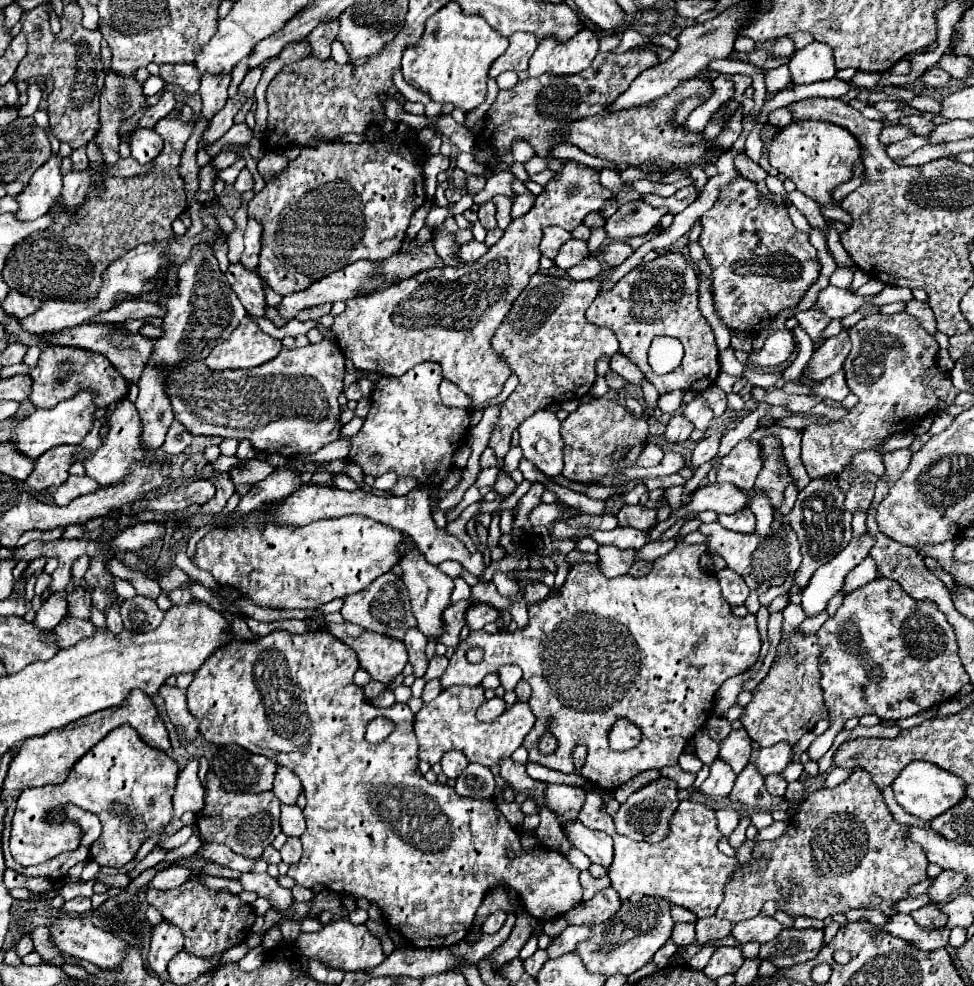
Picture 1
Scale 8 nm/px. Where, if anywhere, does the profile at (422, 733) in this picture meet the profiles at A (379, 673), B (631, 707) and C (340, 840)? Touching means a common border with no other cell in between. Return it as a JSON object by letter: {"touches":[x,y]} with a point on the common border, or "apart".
{"A":"apart","B":{"touches":[533,723]},"C":{"touches":[415,736]}}

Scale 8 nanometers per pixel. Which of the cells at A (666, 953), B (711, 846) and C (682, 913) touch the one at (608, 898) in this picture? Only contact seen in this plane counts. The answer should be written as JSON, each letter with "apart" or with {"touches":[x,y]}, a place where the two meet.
{"A":"apart","B":{"touches":[617,892]},"C":"apart"}

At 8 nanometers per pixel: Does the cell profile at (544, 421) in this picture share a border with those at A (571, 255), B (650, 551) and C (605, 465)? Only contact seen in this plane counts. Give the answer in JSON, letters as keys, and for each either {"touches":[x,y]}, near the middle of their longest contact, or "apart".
{"A":"apart","B":"apart","C":{"touches":[563,446]}}

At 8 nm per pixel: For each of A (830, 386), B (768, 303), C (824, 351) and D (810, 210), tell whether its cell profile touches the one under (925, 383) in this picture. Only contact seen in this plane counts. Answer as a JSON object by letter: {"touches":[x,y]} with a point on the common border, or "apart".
{"A":{"touches":[845,380]},"B":"apart","C":{"touches":[850,347]},"D":"apart"}

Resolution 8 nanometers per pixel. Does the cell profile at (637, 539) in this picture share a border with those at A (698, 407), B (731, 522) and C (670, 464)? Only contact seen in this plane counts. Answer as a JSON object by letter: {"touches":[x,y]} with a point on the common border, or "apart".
{"A":"apart","B":"apart","C":"apart"}

